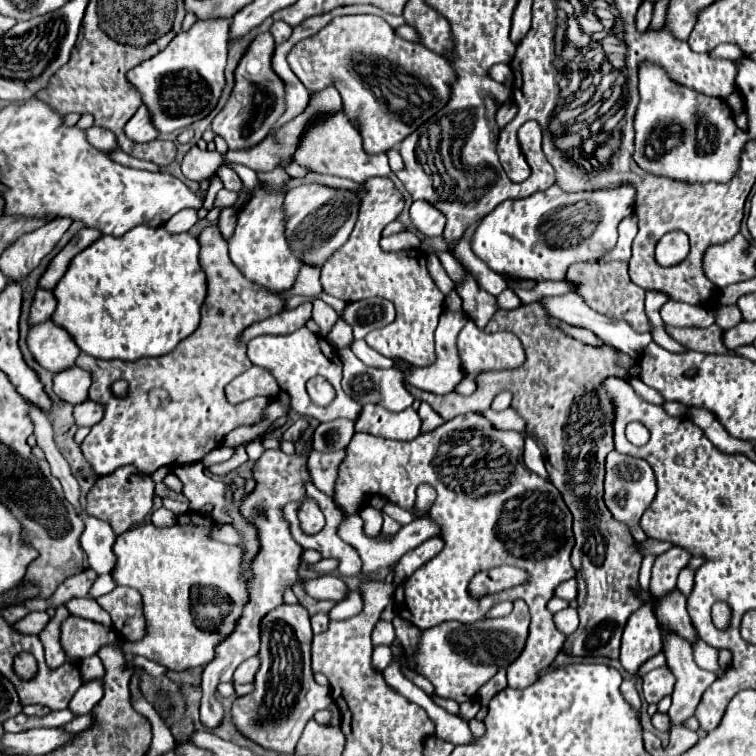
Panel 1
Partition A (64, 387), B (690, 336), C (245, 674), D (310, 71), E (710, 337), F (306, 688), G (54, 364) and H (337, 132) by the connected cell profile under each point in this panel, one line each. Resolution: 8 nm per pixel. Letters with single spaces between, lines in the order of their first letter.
A
B E
C
D
F
G
H

